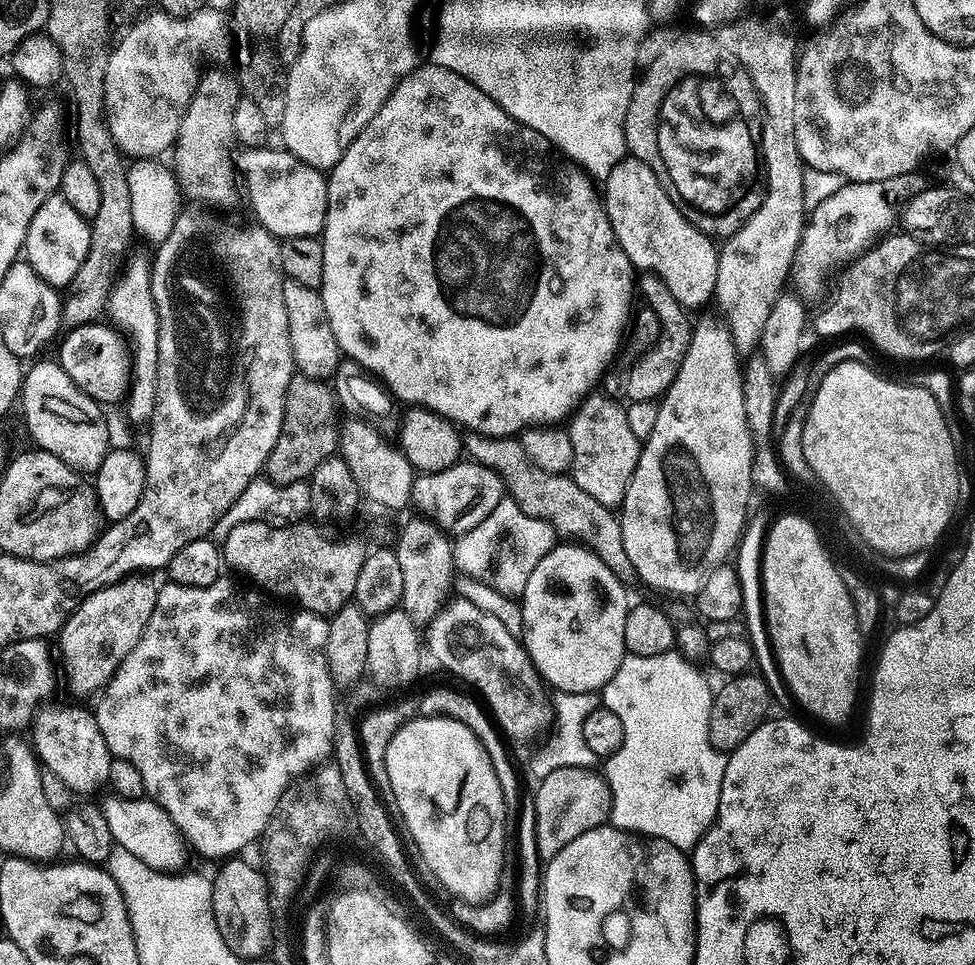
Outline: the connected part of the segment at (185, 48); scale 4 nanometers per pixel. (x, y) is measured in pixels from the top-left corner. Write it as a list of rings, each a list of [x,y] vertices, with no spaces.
[[[206,6],[186,18],[174,18],[165,12],[152,10],[141,15],[133,24],[136,25],[117,44],[115,41],[108,54],[104,79],[104,117],[108,120],[114,142],[125,157],[156,158],[159,152],[167,153],[175,145],[180,123],[202,75],[200,63],[204,56],[216,56],[227,46],[228,24],[223,14],[212,6]]]

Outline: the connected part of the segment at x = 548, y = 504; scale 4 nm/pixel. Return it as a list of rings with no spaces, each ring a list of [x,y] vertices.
[[[468,434],[463,437],[462,444],[475,463],[500,475],[507,499],[513,500],[523,512],[530,514],[530,518],[538,518],[549,524],[561,541],[587,546],[594,554],[598,554],[598,558],[602,558],[602,562],[606,562],[606,566],[610,566],[619,580],[628,582],[630,578],[633,579],[632,563],[630,558],[626,558],[626,550],[622,546],[619,515],[613,509],[602,506],[602,502],[590,498],[582,486],[572,481],[571,475],[559,476],[538,470],[538,466],[528,461],[519,439],[510,436]]]

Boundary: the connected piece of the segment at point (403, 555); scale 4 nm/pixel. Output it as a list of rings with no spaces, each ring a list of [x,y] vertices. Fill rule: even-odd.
[[[415,518],[400,532],[394,543],[399,565],[402,566],[403,585],[408,588],[408,601],[403,608],[412,608],[410,618],[417,626],[426,626],[448,603],[452,588],[452,576],[456,572],[456,559],[452,556],[453,541],[443,528],[427,518]]]

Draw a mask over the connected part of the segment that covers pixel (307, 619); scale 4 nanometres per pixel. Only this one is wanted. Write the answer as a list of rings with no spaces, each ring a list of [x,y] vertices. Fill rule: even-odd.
[[[227,578],[215,580],[208,588],[191,588],[171,582],[159,585],[154,602],[154,614],[138,638],[138,646],[126,654],[118,670],[108,679],[99,693],[94,713],[98,728],[106,740],[113,757],[134,765],[142,774],[142,782],[147,799],[152,800],[166,814],[170,814],[185,841],[204,856],[232,858],[265,835],[265,829],[272,820],[282,794],[292,784],[307,773],[311,773],[321,762],[329,759],[334,738],[334,708],[338,692],[330,678],[326,662],[326,634],[328,620],[313,612],[292,610],[283,612],[256,596],[247,596],[240,588],[235,588]]]

